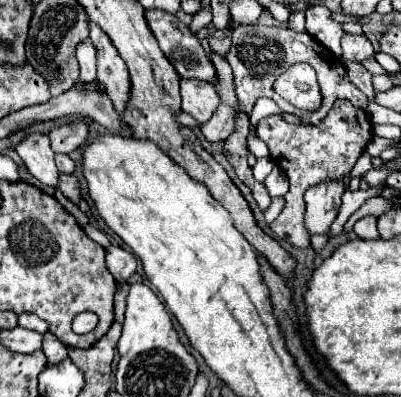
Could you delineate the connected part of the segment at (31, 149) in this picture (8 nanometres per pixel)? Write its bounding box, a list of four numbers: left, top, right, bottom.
[18,134,58,186]

